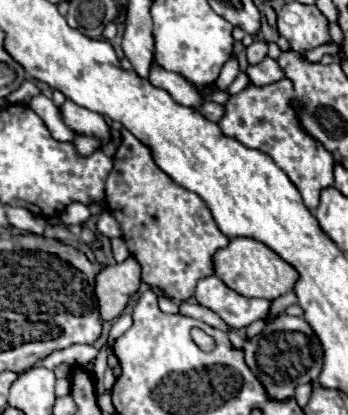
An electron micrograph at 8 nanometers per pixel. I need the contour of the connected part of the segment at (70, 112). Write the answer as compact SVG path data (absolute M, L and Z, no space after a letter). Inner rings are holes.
M66 100L60 106L60 114L62 114L64 124L74 134L96 138L102 146L110 142L110 126L106 124L106 120L104 120L102 114L96 114L92 110L86 110L86 108L74 104L72 100Z

